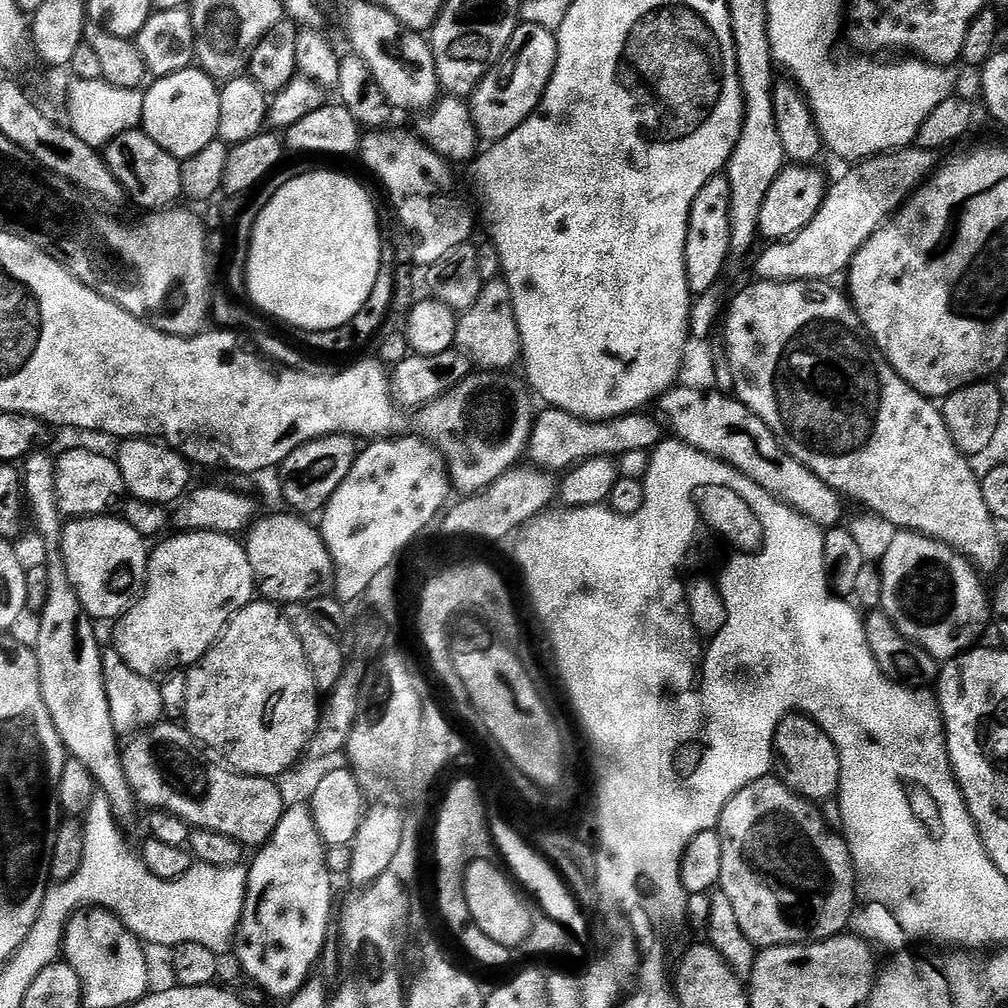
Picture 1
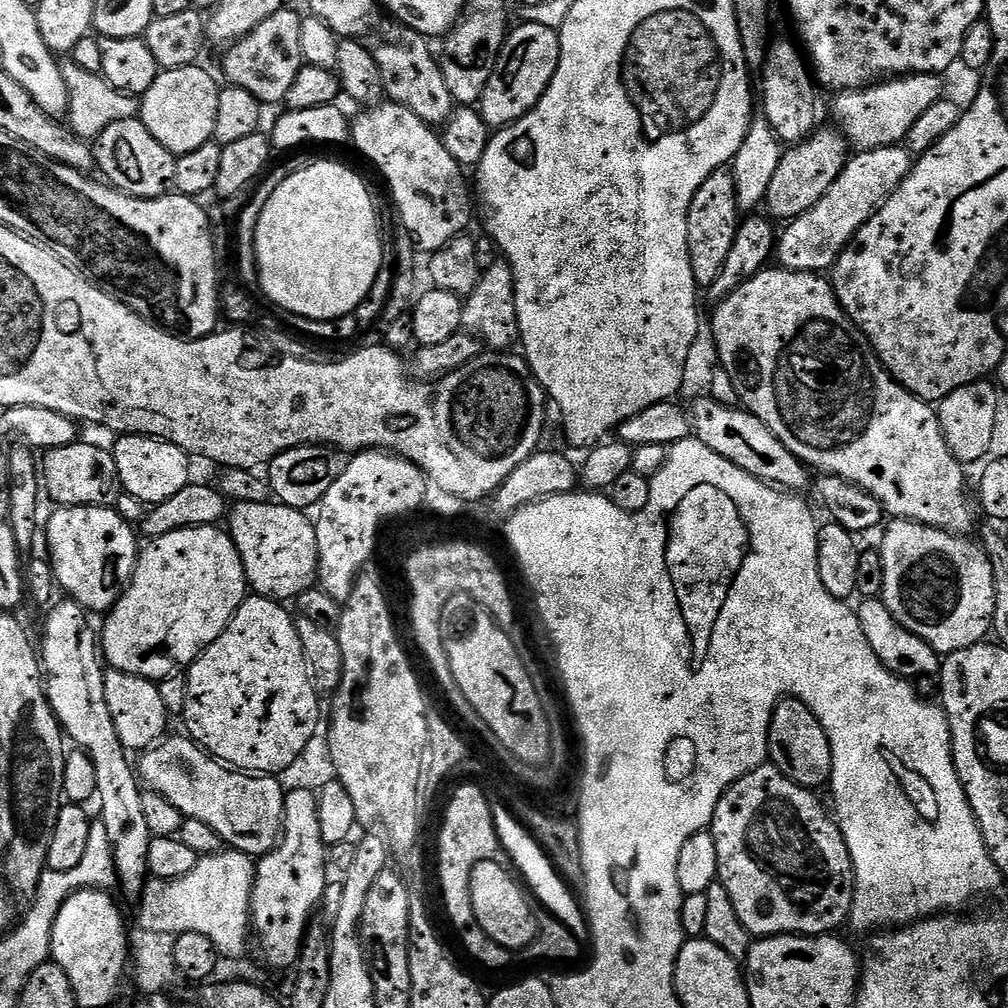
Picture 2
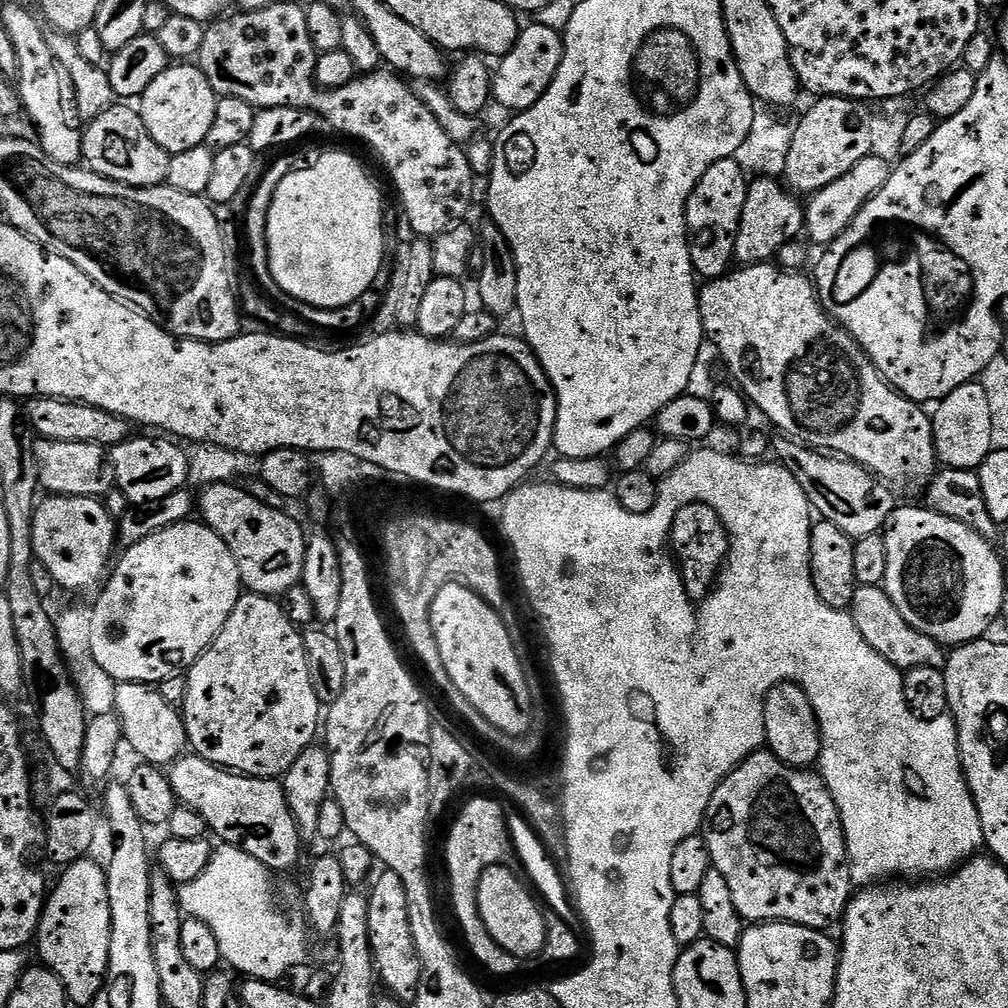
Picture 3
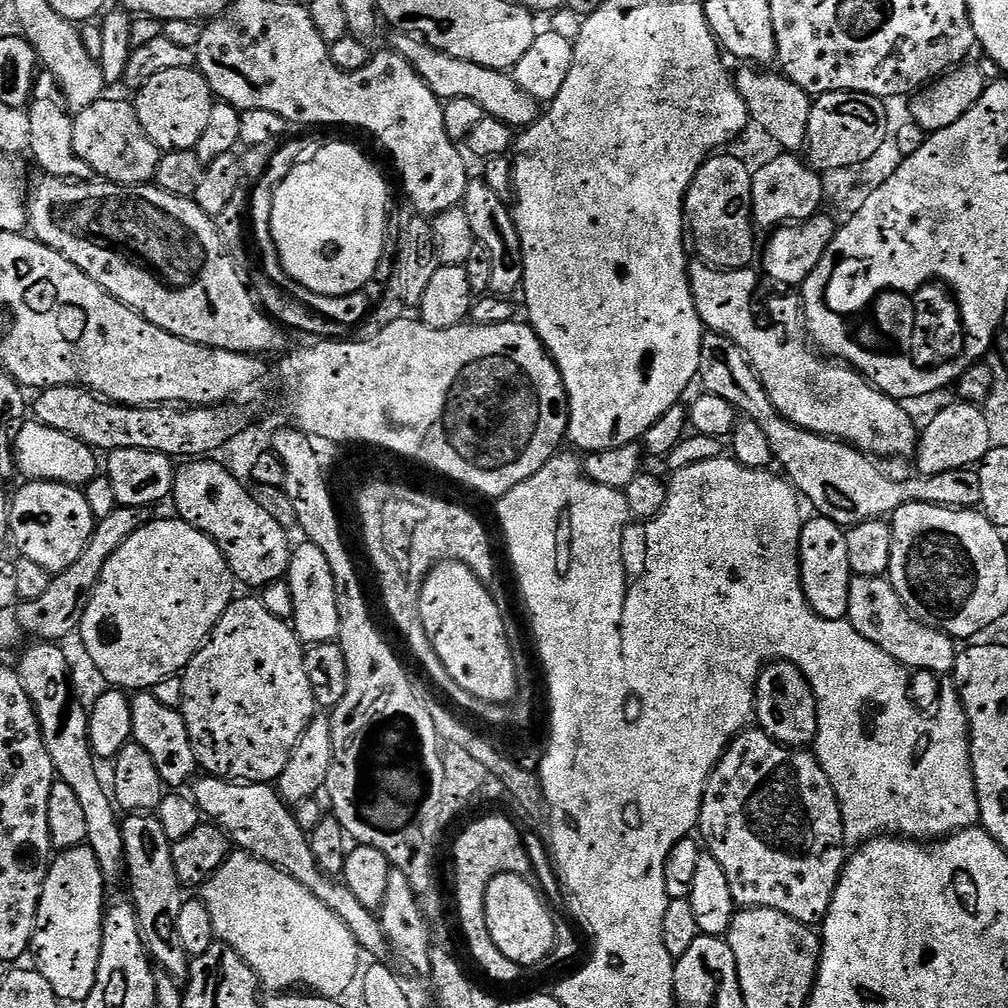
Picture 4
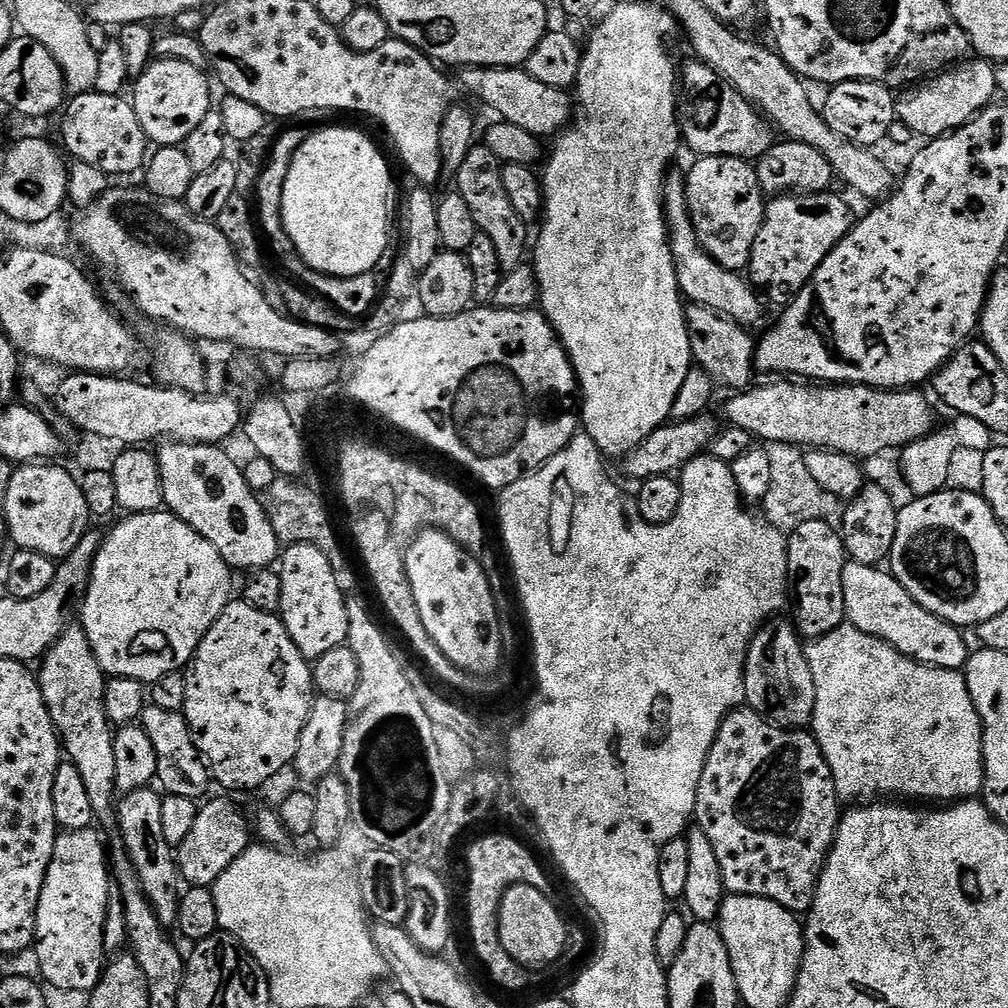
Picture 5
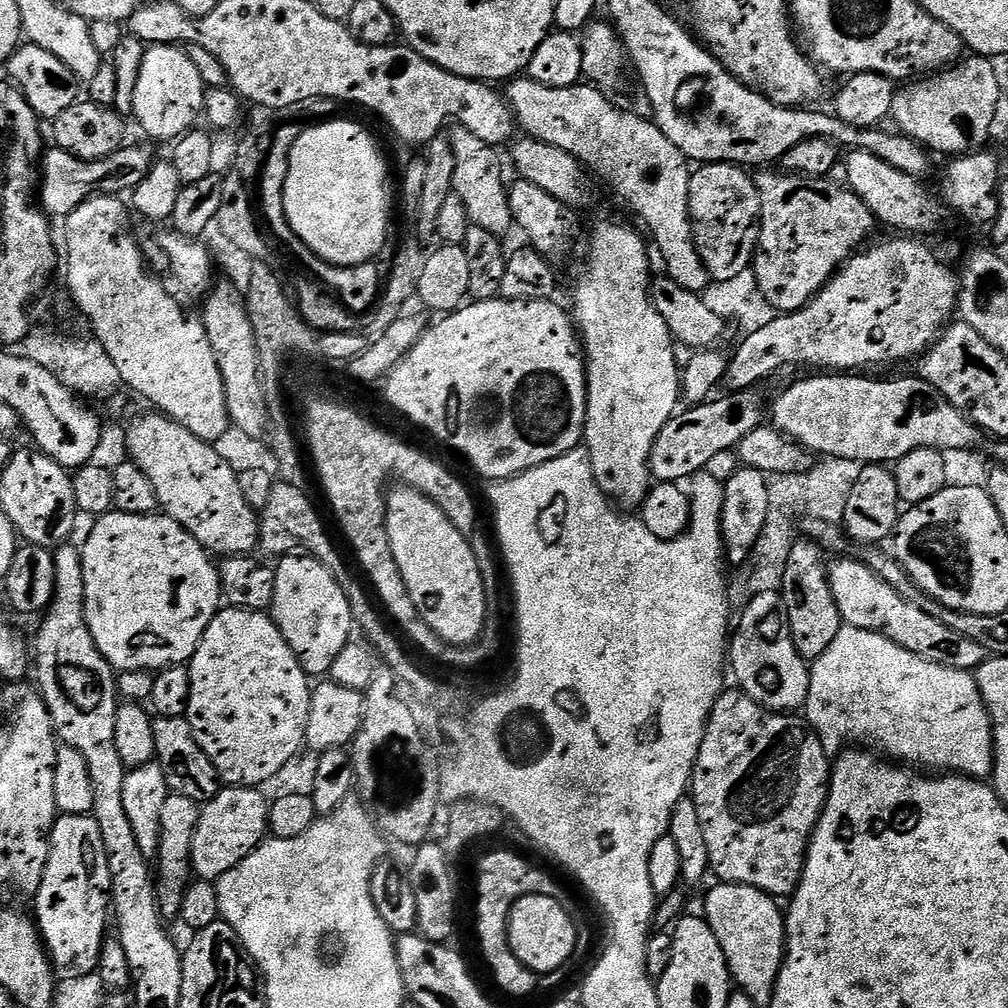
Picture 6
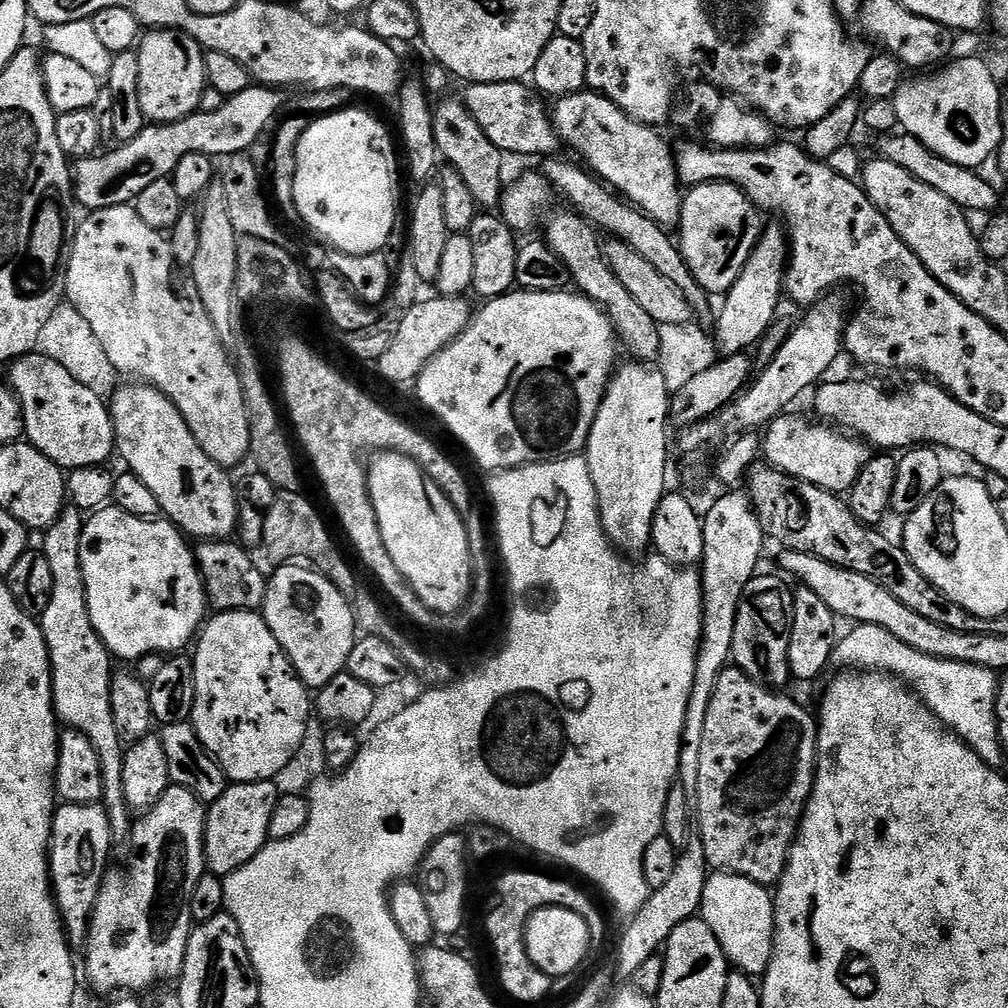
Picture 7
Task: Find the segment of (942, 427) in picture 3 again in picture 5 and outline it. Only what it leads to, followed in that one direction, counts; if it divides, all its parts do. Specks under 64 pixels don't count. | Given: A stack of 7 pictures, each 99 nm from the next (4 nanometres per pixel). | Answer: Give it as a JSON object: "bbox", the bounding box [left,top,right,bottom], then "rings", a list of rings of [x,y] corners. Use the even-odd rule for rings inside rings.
{"bbox":[899,416,994,497],"rings":[[[956,416],[953,424],[949,428],[933,430],[924,436],[921,440],[915,440],[908,444],[899,453],[900,468],[904,471],[904,480],[908,483],[908,488],[912,491],[913,497],[929,496],[935,492],[945,491],[948,475],[952,472],[952,463],[956,460],[956,451],[959,448],[969,448],[972,452],[983,454],[993,447],[994,433],[978,418],[966,418],[965,416]]]}

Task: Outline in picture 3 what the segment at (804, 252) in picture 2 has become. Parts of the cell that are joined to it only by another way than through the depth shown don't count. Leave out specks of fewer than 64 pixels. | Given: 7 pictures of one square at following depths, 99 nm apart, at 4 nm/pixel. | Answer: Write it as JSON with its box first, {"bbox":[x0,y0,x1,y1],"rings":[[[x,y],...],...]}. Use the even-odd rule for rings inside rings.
{"bbox":[806,154,892,246],"rings":[[[873,154],[862,158],[862,162],[858,162],[850,174],[842,174],[838,182],[830,182],[830,186],[822,191],[811,193],[809,200],[812,201],[806,204],[806,236],[819,246],[832,244],[854,222],[862,206],[866,206],[866,202],[870,202],[870,198],[874,198],[882,186],[886,186],[892,170],[891,163],[887,164],[879,154]]]}

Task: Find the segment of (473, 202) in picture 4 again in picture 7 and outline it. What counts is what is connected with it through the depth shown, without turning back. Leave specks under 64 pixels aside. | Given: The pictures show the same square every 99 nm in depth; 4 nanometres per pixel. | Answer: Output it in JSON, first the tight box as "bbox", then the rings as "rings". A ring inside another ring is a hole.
{"bbox":[433,99,506,210],"rings":[[[463,99],[444,100],[435,105],[433,116],[434,138],[439,155],[450,165],[456,173],[466,182],[467,189],[476,199],[477,205],[484,210],[492,210],[499,205],[500,197],[506,187],[505,181],[500,181],[504,172],[505,157],[486,138],[482,126],[474,122],[470,110],[464,105]]]}

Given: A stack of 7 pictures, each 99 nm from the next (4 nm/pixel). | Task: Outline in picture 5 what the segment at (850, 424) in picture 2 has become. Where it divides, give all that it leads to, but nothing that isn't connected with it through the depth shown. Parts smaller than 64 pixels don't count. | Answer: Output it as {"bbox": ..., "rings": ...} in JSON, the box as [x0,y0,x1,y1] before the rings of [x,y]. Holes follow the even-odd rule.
{"bbox":[664,175,760,326],"rings":[[[669,175],[664,182],[664,218],[668,221],[668,245],[672,251],[681,297],[697,308],[714,310],[741,326],[753,326],[752,324],[758,323],[760,304],[756,301],[757,293],[753,285],[741,273],[726,270],[721,264],[714,262],[714,258],[710,258],[710,254],[706,254],[706,250],[700,244],[698,234],[692,225],[692,216],[688,213],[683,175]]]}

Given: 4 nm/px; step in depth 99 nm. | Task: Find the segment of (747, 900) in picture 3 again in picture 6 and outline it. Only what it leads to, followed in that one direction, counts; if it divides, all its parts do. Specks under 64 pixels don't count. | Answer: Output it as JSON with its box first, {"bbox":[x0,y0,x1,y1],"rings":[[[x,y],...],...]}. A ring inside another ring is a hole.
{"bbox":[690,690,832,898],"rings":[[[725,690],[720,693],[718,702],[714,702],[714,710],[708,719],[704,741],[700,747],[700,753],[696,759],[696,765],[692,771],[692,782],[690,795],[694,806],[698,806],[698,819],[702,822],[702,831],[706,837],[706,850],[708,851],[708,862],[711,871],[716,872],[715,879],[725,884],[745,884],[751,888],[757,888],[759,892],[773,898],[791,897],[804,873],[804,863],[808,857],[808,843],[812,841],[812,831],[816,829],[816,823],[828,801],[828,782],[832,779],[830,767],[830,754],[824,749],[820,735],[814,731],[807,719],[800,714],[789,714],[786,712],[772,712],[764,708],[754,698],[750,698],[745,692],[739,690]]]}

